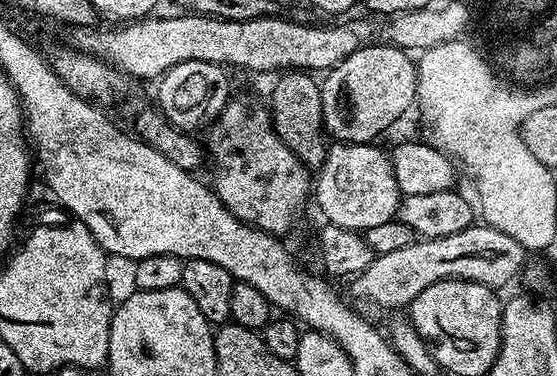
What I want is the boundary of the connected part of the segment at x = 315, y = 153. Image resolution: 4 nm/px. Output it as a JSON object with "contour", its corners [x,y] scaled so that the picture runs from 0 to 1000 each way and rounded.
{"contour":[[[515,189],[508,205],[487,237],[487,332],[497,348],[504,380],[533,412],[540,436],[553,449],[569,455],[583,434],[591,394],[591,364],[580,338],[580,266],[573,239],[575,218],[566,215],[557,191],[551,189]]]}

